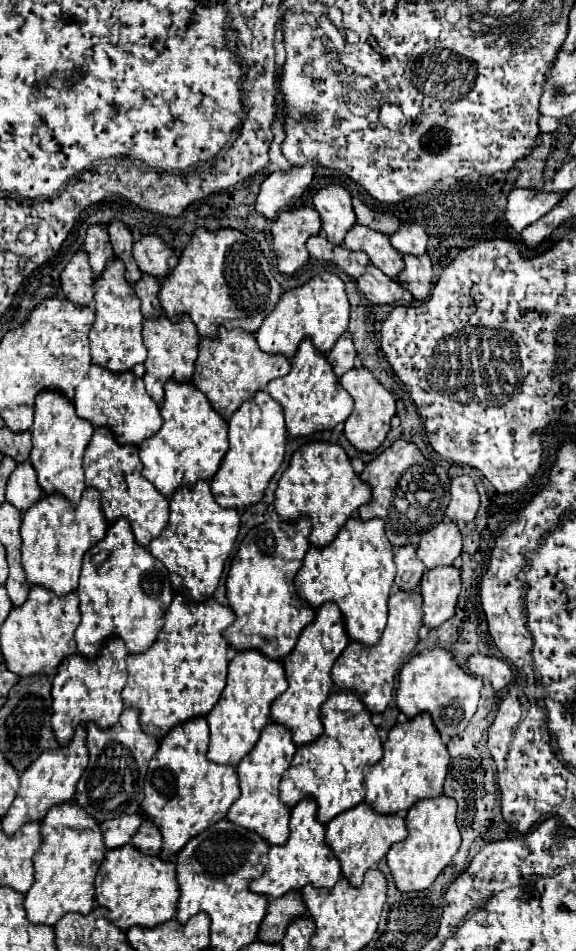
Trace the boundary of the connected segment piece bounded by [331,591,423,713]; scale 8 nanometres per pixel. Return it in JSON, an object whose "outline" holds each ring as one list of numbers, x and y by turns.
{"outline":[[395,591,389,597,389,619,387,627,383,631,383,637,373,647,363,647,359,643,349,643,345,651,339,655,331,669,331,679,335,687,341,691,353,691,359,695,363,705,369,709,369,713,383,713,395,685,395,675,401,669,401,665,407,661,407,657,417,647,417,631,421,629,421,615,423,615,423,597,417,591]]}

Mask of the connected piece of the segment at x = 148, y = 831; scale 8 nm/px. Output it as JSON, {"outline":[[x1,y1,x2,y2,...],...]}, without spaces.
{"outline":[[143,821,137,833,131,839,131,845,145,855,159,855,161,853,161,833,151,821]]}

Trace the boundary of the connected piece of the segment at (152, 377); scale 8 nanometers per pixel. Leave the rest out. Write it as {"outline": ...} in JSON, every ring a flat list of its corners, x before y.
{"outline":[[183,315,179,323,171,323,167,317,155,319,155,321,145,321,143,325,143,343,147,347,147,359,145,359,145,389,149,397,155,403,163,401,163,387,167,379,175,379,177,383,187,383,193,377,195,369,195,359,199,353,199,333,195,329,195,323]]}

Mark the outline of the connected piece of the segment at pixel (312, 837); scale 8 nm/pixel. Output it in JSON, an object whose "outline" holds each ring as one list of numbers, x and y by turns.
{"outline":[[313,799,299,801,297,807,291,811,291,823,289,823,289,839,281,847,271,847,267,855,267,867,259,879,253,879,249,883,249,889,259,895,267,895,271,899,277,899,289,891,301,891,305,885,313,887,333,887,337,879,341,877,341,867,331,853,331,849,325,843,325,827,317,823,317,803]]}

